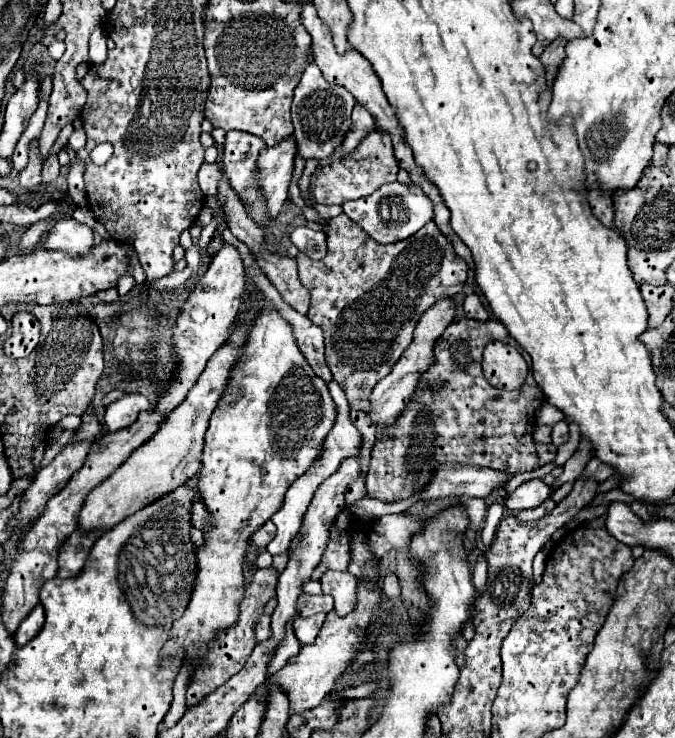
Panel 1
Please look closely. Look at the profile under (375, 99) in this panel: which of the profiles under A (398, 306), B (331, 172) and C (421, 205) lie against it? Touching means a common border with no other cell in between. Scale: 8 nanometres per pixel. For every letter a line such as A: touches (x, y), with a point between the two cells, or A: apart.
A: touches (450, 242)
B: touches (391, 145)
C: touches (426, 196)

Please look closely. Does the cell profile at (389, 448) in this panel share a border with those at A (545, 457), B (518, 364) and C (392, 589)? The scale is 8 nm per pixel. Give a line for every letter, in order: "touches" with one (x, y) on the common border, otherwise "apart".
A: touches (537, 454)
B: touches (488, 380)
C: apart

